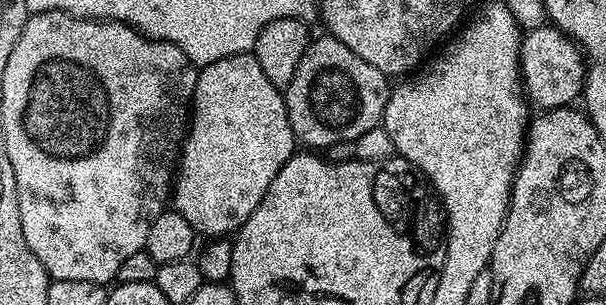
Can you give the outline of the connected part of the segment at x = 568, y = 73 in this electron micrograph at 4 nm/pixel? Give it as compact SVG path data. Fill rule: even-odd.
M545 23L522 34L519 46L519 72L526 100L534 108L536 105L536 110L546 111L561 109L580 100L587 66L579 46L566 33L562 33L550 23Z

